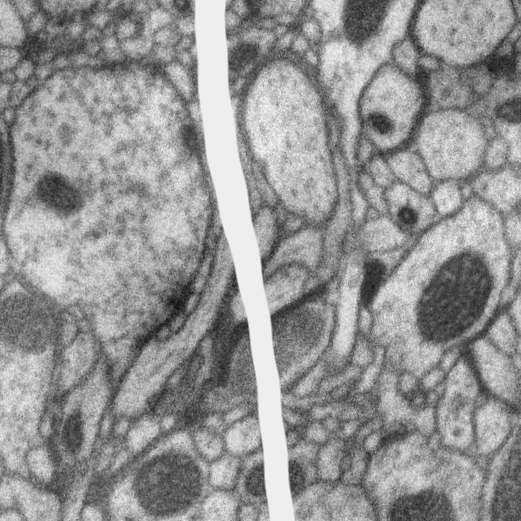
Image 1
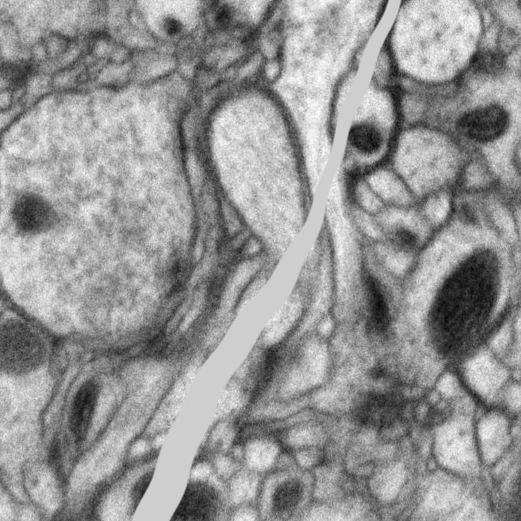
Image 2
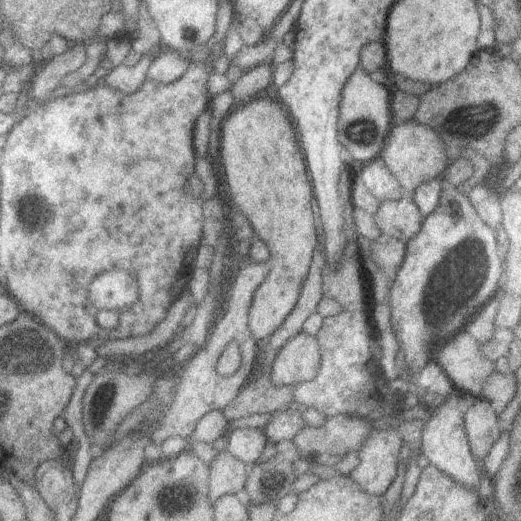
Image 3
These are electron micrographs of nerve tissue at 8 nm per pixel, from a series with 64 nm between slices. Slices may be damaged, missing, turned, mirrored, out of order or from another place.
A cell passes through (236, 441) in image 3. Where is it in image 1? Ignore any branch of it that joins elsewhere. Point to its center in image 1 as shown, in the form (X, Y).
(244, 437)

